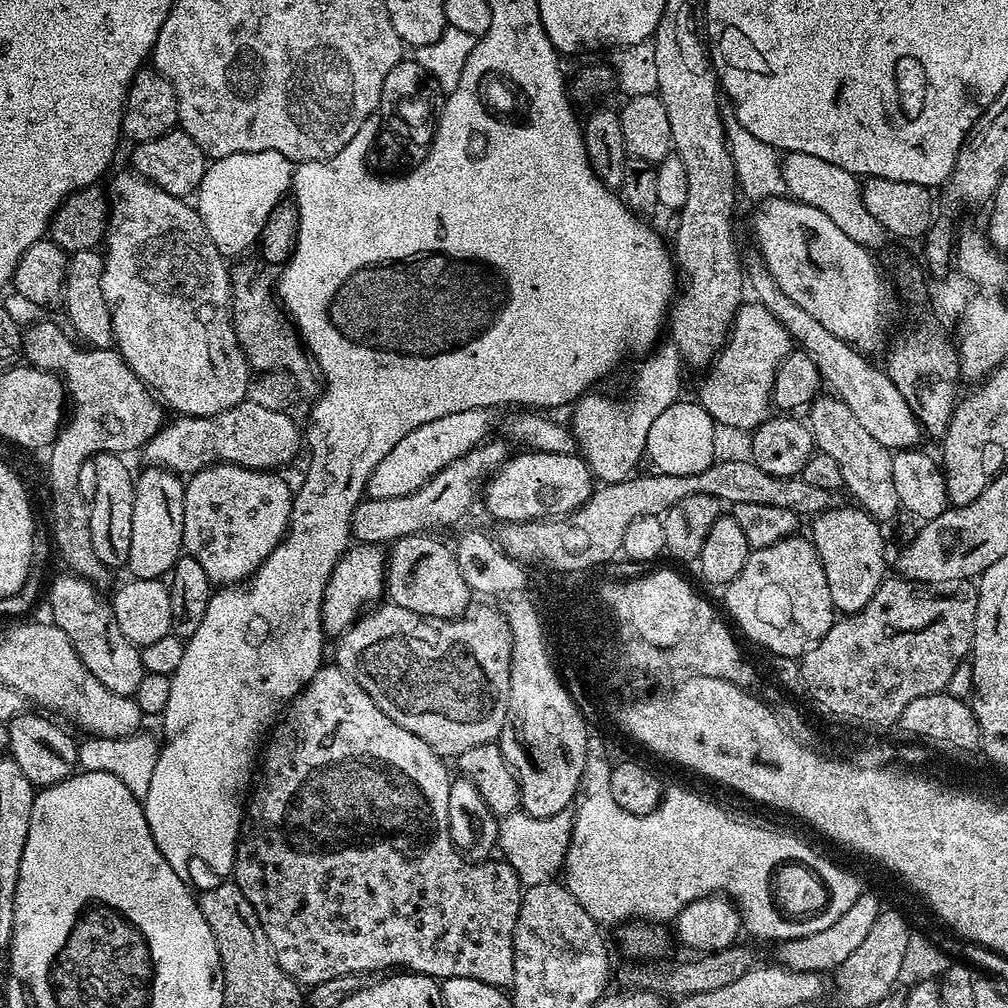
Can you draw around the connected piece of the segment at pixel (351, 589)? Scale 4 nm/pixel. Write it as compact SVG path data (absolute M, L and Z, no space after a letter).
M353 543L344 553L344 557L334 566L324 591L324 605L320 611L320 620L324 624L325 633L347 632L353 622L360 619L365 609L375 605L385 595L387 575L388 562L385 549L381 545Z

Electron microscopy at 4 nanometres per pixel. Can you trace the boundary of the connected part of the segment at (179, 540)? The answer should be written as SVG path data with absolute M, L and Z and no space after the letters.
M155 466L145 467L145 472L135 477L136 493L134 494L134 527L130 533L130 558L126 565L127 571L132 571L131 575L137 580L159 580L167 577L171 573L172 568L176 565L176 560L184 552L184 485L185 481L181 479L177 473L169 472L166 468L158 468Z

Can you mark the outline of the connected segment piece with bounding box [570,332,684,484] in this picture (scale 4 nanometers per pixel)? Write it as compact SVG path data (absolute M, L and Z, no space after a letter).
M667 333L643 360L644 369L638 374L638 392L634 398L618 402L590 392L573 407L570 429L578 443L579 453L593 477L601 483L613 484L633 475L634 468L645 455L650 426L657 416L681 397L684 363L675 334Z

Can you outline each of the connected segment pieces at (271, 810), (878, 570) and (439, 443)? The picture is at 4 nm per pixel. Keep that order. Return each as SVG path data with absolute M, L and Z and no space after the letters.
M321 667L288 705L286 715L271 729L263 745L262 763L254 791L246 804L244 823L240 825L240 841L236 844L236 861L231 875L242 894L246 894L246 902L254 906L274 958L291 980L301 986L311 986L342 974L407 970L431 976L437 982L450 978L474 978L495 988L511 989L514 982L514 926L518 922L522 885L518 874L503 859L473 862L454 846L450 838L450 786L453 777L448 776L448 768L444 764L447 764L445 757L430 750L430 746L426 746L418 734L406 730L406 726L398 726L398 722L386 718L386 714L378 710L378 702L374 702L374 698L370 698L354 678L338 667Z
M833 506L824 512L811 517L812 532L810 539L816 548L818 558L822 562L822 570L826 570L826 586L830 586L832 607L837 613L851 614L860 612L874 598L874 590L886 579L884 572L884 536L880 533L881 525L873 520L872 515L859 506L839 508Z
M487 408L462 410L446 418L434 418L434 422L426 422L426 426L410 430L410 434L406 434L406 438L402 438L402 442L398 442L398 446L394 446L378 466L374 466L368 479L367 499L394 498L399 501L406 494L417 492L430 482L430 478L440 475L447 464L485 443L487 432L492 428L492 416Z

